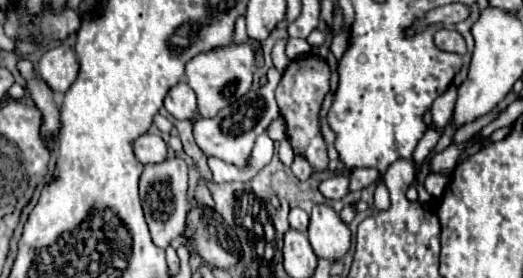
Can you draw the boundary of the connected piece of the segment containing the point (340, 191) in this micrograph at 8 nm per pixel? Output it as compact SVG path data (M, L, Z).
M346 168L346 174L334 174L334 176L326 178L324 182L320 182L320 192L322 192L326 198L330 198L330 200L344 198L344 196L348 194L350 174L352 174L352 170Z

